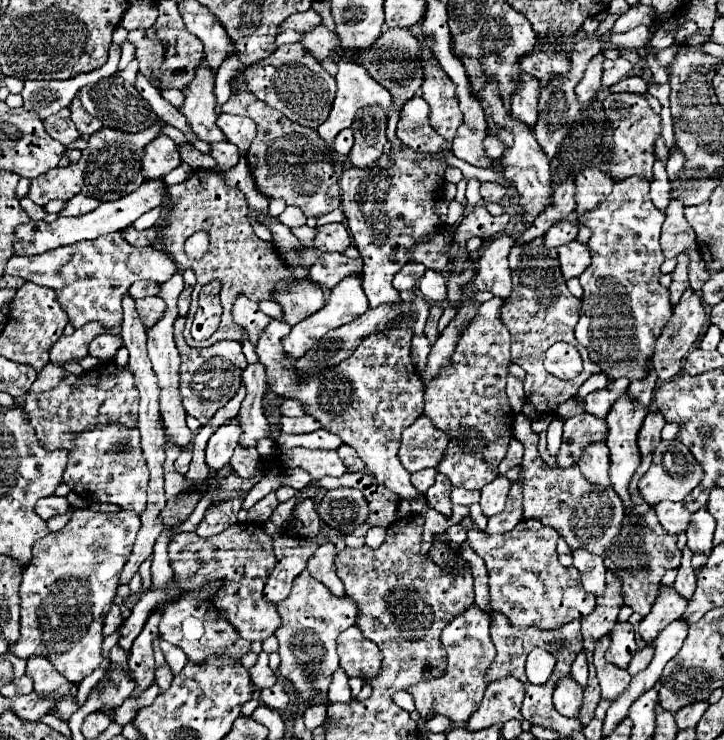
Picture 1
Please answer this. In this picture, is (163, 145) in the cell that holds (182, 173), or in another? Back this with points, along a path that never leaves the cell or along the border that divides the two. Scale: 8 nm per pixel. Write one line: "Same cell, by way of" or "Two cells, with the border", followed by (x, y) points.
Two cells, with the border (162, 179), (170, 171), (172, 171), (172, 169), (178, 168), (182, 164)

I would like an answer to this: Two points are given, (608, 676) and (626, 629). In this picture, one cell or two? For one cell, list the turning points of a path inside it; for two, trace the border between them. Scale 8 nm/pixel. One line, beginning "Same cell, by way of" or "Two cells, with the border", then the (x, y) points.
Two cells, with the border (610, 634), (611, 643), (605, 654), (606, 661), (608, 663), (611, 663), (612, 665), (615, 665), (616, 667), (619, 667), (620, 669), (626, 670)

